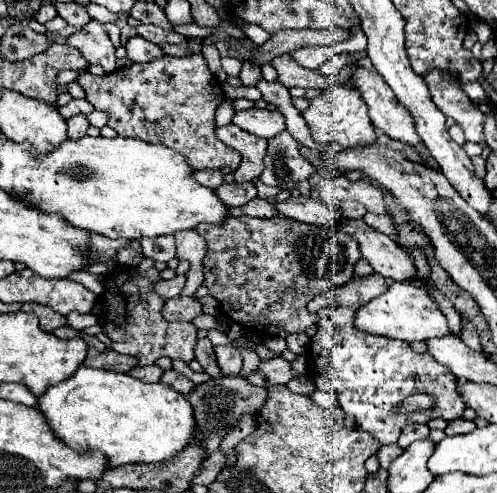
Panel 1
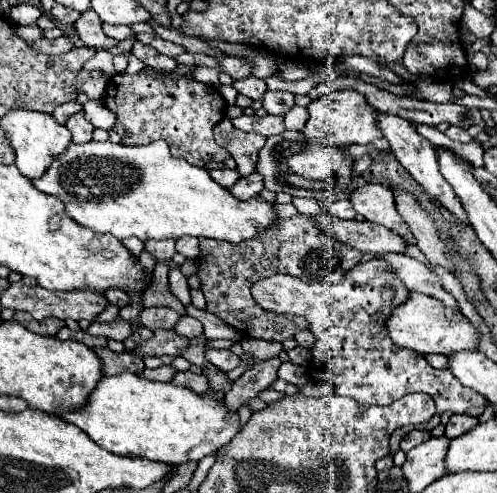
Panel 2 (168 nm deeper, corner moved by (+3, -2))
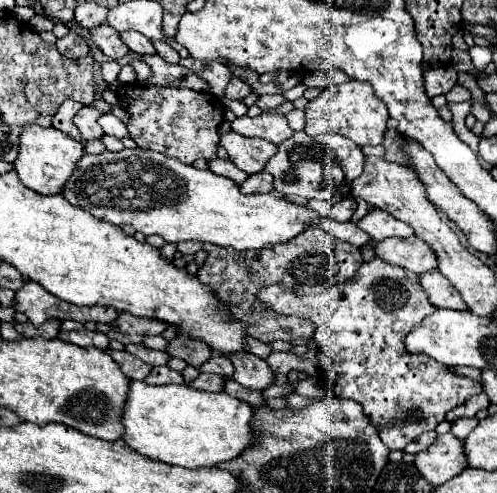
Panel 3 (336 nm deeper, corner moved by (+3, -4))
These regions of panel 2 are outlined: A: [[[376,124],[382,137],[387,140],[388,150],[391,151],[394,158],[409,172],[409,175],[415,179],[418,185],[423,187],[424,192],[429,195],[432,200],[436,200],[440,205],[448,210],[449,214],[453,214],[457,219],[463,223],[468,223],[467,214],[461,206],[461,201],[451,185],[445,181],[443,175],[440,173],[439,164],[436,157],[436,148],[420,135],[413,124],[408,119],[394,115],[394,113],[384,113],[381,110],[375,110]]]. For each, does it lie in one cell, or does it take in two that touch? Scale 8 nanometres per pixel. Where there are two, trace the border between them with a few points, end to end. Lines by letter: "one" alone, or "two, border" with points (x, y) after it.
A: one

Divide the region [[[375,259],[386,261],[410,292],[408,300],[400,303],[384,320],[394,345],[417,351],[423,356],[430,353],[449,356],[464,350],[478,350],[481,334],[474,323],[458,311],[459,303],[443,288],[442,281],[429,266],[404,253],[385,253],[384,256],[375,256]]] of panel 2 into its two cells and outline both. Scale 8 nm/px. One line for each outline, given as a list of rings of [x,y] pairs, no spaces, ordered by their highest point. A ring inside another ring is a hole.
[[[385,253],[384,256],[375,256],[375,259],[386,261],[409,292],[430,295],[443,302],[447,308],[459,310],[459,303],[455,301],[455,297],[443,288],[442,281],[429,266],[405,256],[404,253]]]
[[[410,292],[408,300],[400,303],[384,320],[384,326],[394,345],[417,351],[423,356],[426,354],[438,354],[449,356],[450,353],[464,350],[478,350],[481,334],[469,319],[458,310],[452,310],[447,306],[423,293]]]

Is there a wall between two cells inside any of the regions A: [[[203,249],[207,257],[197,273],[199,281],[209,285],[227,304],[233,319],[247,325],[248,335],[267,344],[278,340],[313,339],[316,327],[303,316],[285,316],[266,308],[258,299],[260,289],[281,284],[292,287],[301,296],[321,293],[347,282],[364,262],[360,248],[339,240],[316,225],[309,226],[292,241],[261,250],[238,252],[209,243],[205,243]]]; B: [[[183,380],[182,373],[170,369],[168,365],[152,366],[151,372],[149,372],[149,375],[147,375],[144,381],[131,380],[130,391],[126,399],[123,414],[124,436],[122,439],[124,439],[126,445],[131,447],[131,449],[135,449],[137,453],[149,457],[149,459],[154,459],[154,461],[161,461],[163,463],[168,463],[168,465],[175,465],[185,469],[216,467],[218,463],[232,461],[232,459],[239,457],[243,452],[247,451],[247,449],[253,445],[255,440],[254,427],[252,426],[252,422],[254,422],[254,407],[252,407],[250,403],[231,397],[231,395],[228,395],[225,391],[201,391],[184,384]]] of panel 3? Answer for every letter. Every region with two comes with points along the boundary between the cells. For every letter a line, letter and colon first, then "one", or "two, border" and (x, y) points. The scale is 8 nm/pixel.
A: one
B: two, border (143, 381), (154, 385), (183, 384)

